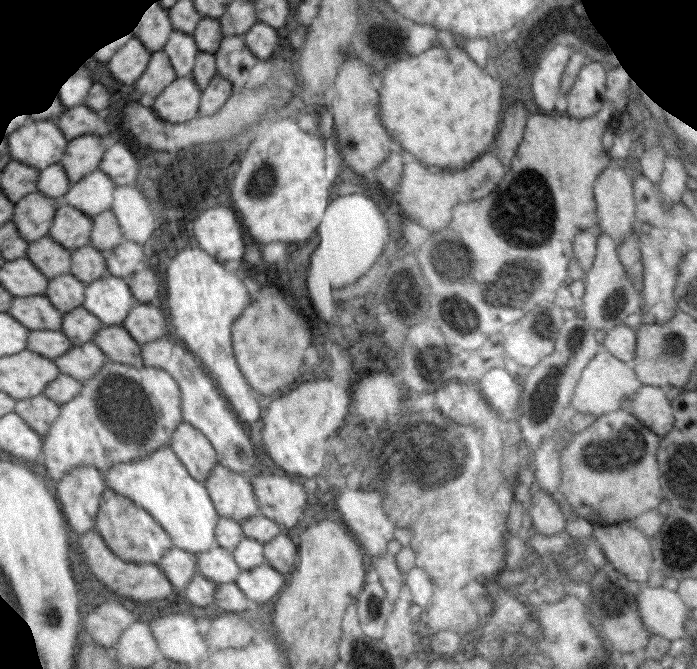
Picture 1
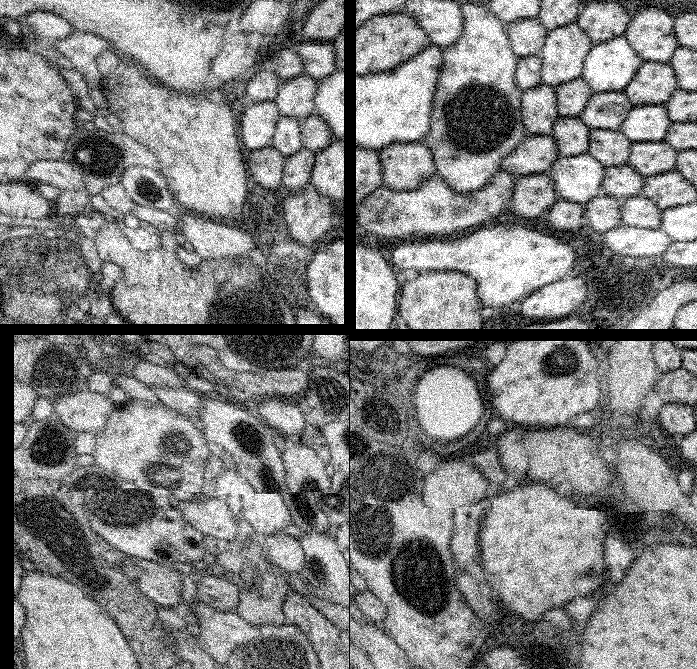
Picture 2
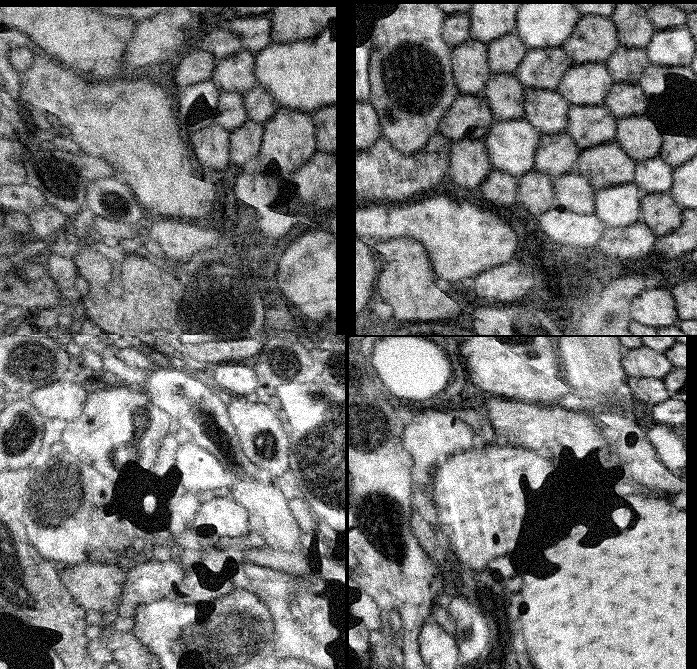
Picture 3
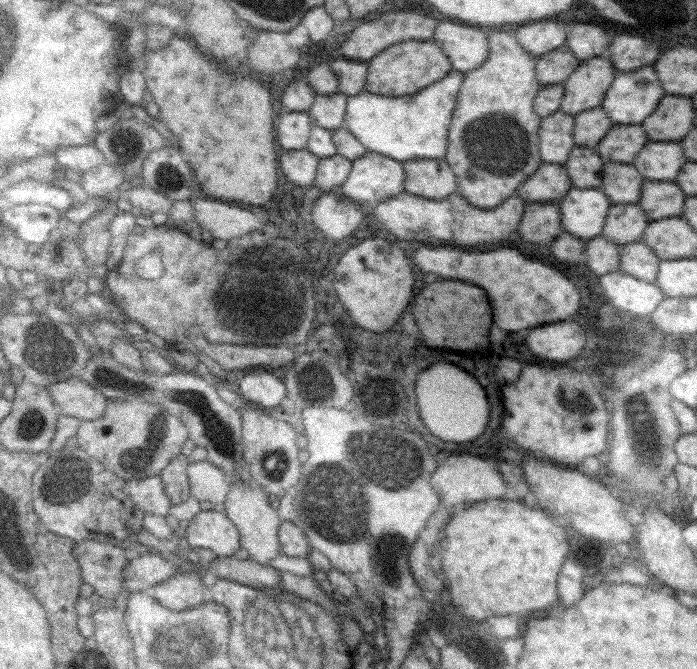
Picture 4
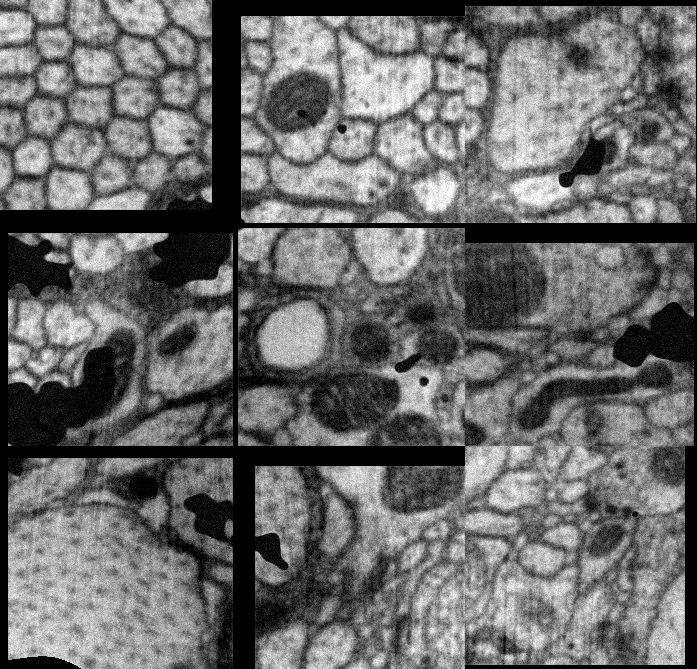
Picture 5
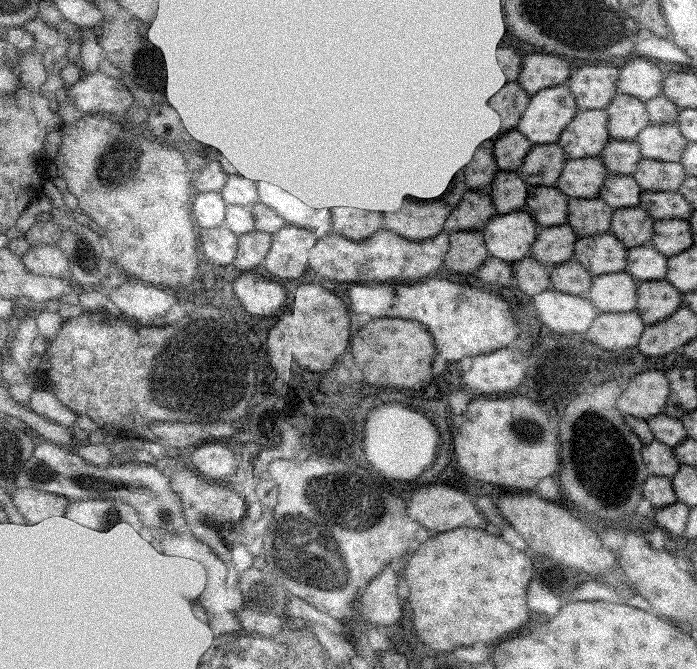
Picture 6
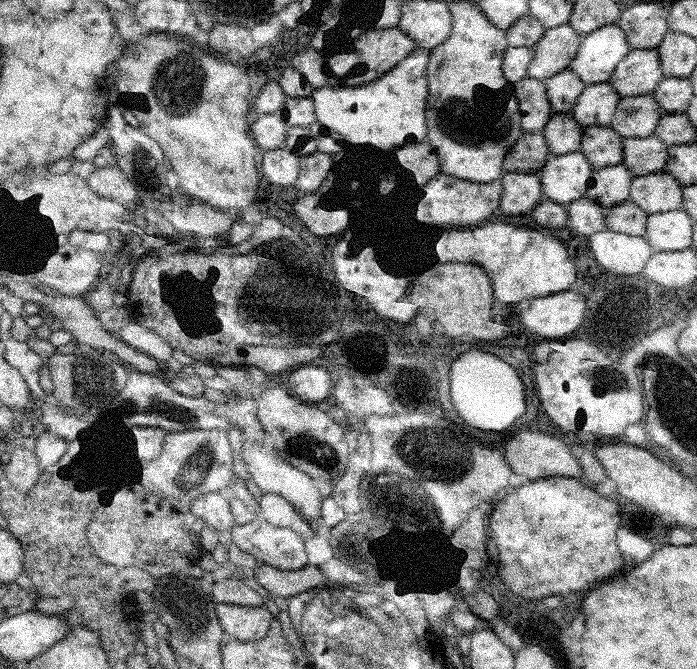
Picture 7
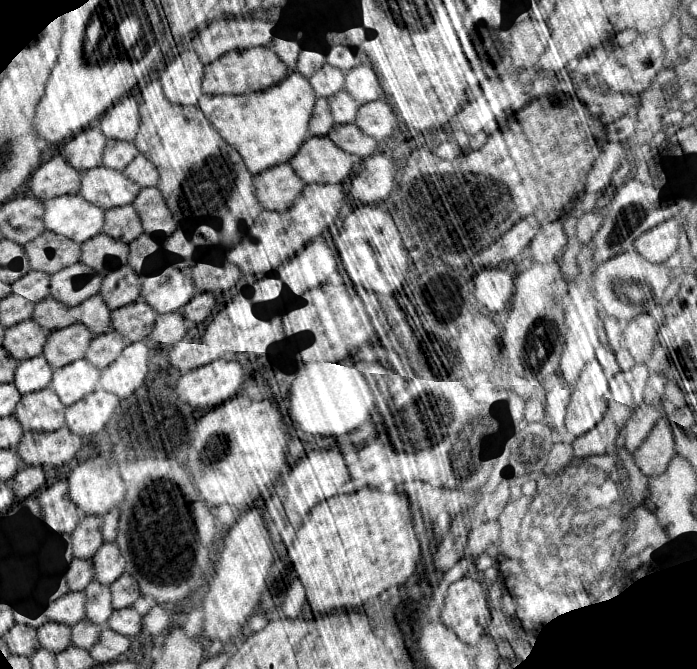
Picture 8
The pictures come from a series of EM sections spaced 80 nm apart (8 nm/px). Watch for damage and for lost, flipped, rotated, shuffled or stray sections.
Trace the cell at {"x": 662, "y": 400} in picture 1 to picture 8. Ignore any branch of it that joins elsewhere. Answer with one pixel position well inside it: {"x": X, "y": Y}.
{"x": 638, "y": 337}

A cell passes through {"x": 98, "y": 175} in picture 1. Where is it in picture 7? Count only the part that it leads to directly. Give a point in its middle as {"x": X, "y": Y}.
{"x": 665, "y": 231}

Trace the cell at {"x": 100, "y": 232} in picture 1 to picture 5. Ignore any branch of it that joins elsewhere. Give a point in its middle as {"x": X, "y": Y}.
{"x": 110, "y": 173}

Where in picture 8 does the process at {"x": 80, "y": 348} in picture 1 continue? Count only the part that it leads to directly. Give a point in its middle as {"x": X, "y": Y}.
{"x": 155, "y": 221}

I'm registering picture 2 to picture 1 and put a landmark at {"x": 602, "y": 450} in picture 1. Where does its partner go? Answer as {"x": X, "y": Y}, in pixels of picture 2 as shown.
{"x": 172, "y": 450}

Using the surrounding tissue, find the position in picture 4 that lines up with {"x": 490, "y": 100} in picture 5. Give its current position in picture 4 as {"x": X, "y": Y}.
{"x": 273, "y": 140}

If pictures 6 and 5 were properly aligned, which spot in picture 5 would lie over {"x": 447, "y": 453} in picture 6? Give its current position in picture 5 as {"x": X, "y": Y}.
{"x": 252, "y": 351}

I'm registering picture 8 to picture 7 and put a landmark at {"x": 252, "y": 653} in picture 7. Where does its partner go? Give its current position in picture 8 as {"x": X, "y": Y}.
{"x": 667, "y": 475}

